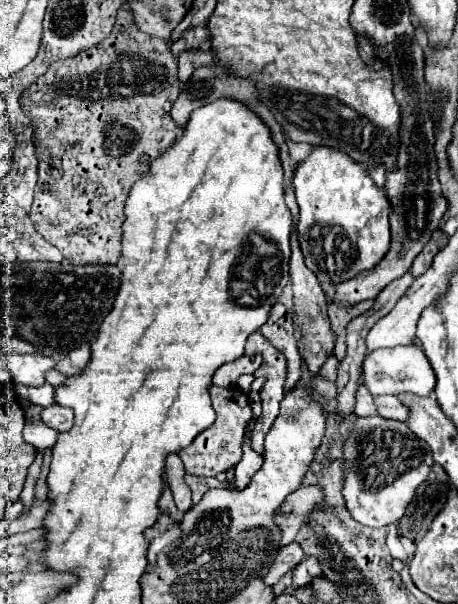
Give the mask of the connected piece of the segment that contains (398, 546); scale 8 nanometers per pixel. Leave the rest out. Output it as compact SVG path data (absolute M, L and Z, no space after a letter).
M390 525L390 530L386 538L386 544L390 550L393 559L401 560L406 563L409 560L407 553L405 552L401 543L400 537L398 536L395 525Z

